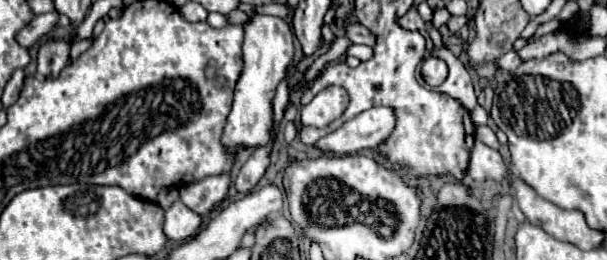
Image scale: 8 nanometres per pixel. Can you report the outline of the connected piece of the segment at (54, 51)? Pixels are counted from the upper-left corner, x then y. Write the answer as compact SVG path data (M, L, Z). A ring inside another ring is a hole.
M49 39L39 45L37 71L43 77L55 77L69 63L69 43L65 39Z

